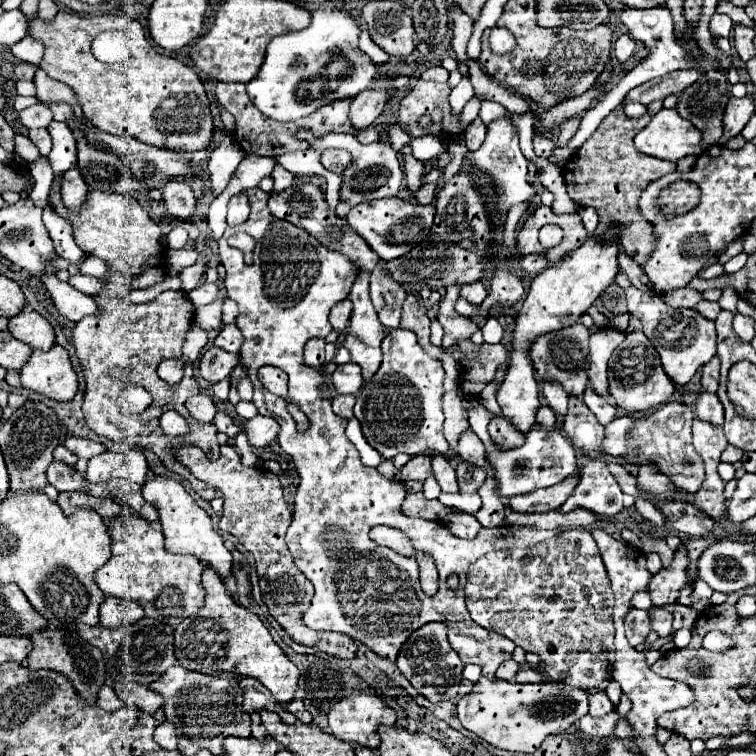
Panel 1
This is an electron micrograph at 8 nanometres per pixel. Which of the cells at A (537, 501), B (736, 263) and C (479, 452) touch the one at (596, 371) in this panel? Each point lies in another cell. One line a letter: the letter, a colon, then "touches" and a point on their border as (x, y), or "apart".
A: apart
B: apart
C: apart

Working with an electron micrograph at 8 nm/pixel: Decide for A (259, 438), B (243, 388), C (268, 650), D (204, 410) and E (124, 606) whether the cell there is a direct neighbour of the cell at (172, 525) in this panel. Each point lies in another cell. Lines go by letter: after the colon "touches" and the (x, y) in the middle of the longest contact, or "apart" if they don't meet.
A: apart
B: apart
C: touches (216, 573)
D: apart
E: apart

